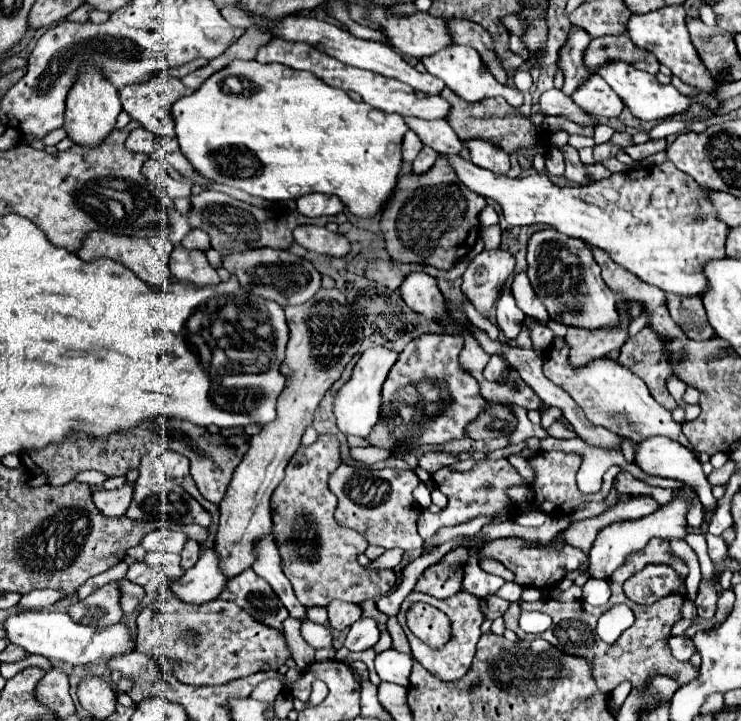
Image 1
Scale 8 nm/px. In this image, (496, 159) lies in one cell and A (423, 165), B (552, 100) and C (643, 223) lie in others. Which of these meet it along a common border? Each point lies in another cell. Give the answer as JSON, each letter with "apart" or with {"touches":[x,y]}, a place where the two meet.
{"A":"apart","B":"apart","C":{"touches":[487,169]}}

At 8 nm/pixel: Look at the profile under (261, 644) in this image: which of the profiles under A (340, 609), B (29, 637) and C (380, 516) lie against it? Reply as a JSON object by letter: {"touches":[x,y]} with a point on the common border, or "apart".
{"A":"apart","B":{"touches":[134,640]},"C":"apart"}

